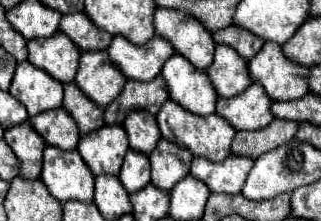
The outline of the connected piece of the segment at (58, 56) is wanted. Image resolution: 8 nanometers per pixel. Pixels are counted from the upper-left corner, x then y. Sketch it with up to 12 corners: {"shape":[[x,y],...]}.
{"shape":[[62,32],[28,42],[28,62],[62,84],[80,50]]}

